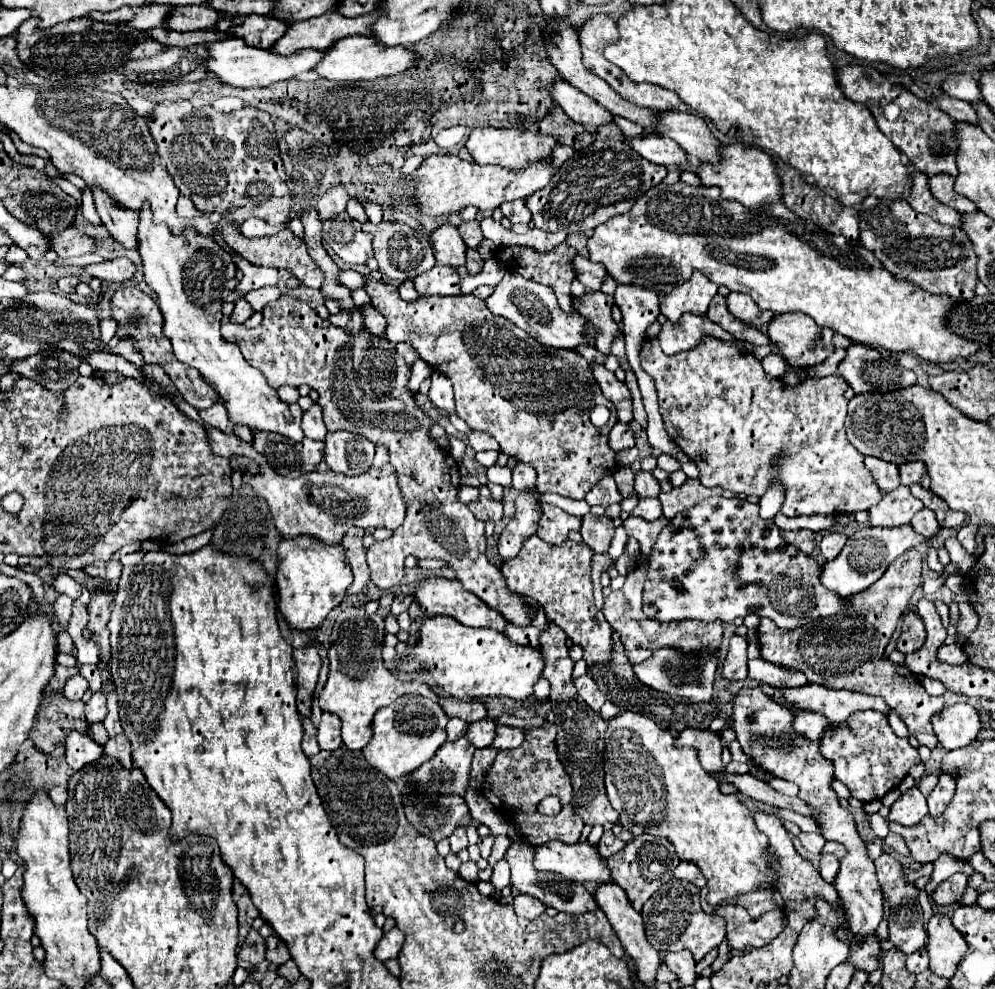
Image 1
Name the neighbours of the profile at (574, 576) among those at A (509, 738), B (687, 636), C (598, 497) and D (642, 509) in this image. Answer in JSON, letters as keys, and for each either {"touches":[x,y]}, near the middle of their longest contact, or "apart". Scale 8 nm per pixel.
{"A":"apart","B":{"touches":[607,619]},"C":"apart","D":"apart"}

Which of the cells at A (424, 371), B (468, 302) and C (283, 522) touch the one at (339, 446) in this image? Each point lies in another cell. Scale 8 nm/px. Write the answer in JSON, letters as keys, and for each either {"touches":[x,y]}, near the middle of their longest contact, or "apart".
{"A":"apart","B":"apart","C":{"touches":[348,475]}}

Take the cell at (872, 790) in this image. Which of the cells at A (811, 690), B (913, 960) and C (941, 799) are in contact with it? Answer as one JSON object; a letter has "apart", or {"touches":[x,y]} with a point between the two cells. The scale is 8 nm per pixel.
{"A":{"touches":[869,709]},"B":"apart","C":"apart"}

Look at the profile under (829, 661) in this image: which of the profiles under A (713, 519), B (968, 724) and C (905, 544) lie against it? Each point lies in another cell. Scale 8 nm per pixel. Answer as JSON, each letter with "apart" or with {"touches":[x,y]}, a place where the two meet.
{"A":{"touches":[801,620]},"B":{"touches":[932,725]},"C":{"touches":[878,579]}}

